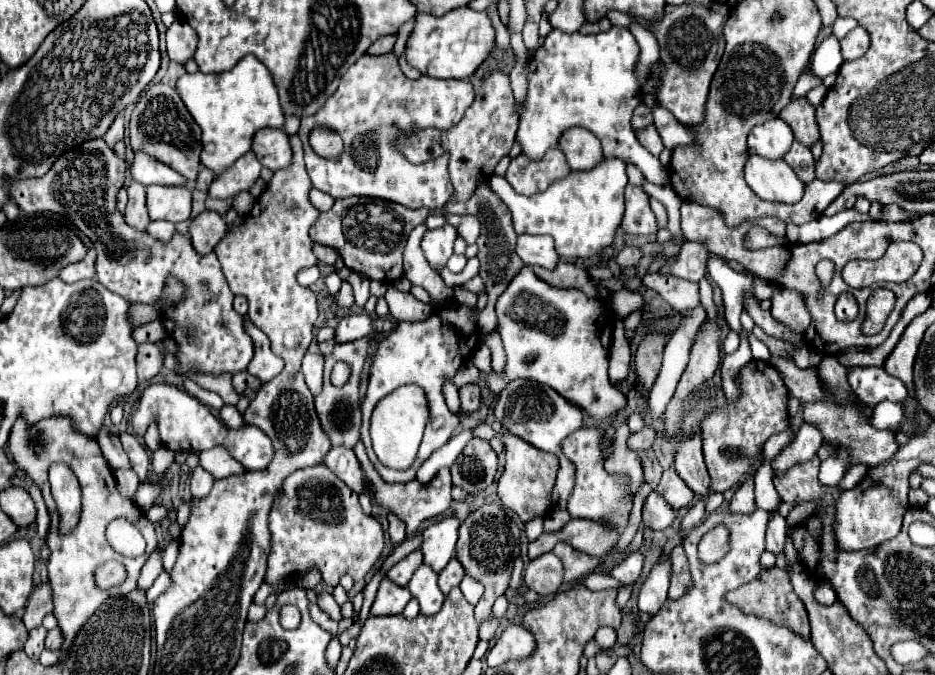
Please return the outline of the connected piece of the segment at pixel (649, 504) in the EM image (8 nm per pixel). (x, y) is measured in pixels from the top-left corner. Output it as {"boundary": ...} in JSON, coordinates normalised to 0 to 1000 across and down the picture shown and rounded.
{"boundary":[[[701,724],[690,741],[689,760],[687,760],[687,775],[699,787],[710,787],[714,784],[723,769],[723,757],[714,751],[714,745],[706,736]]]}

